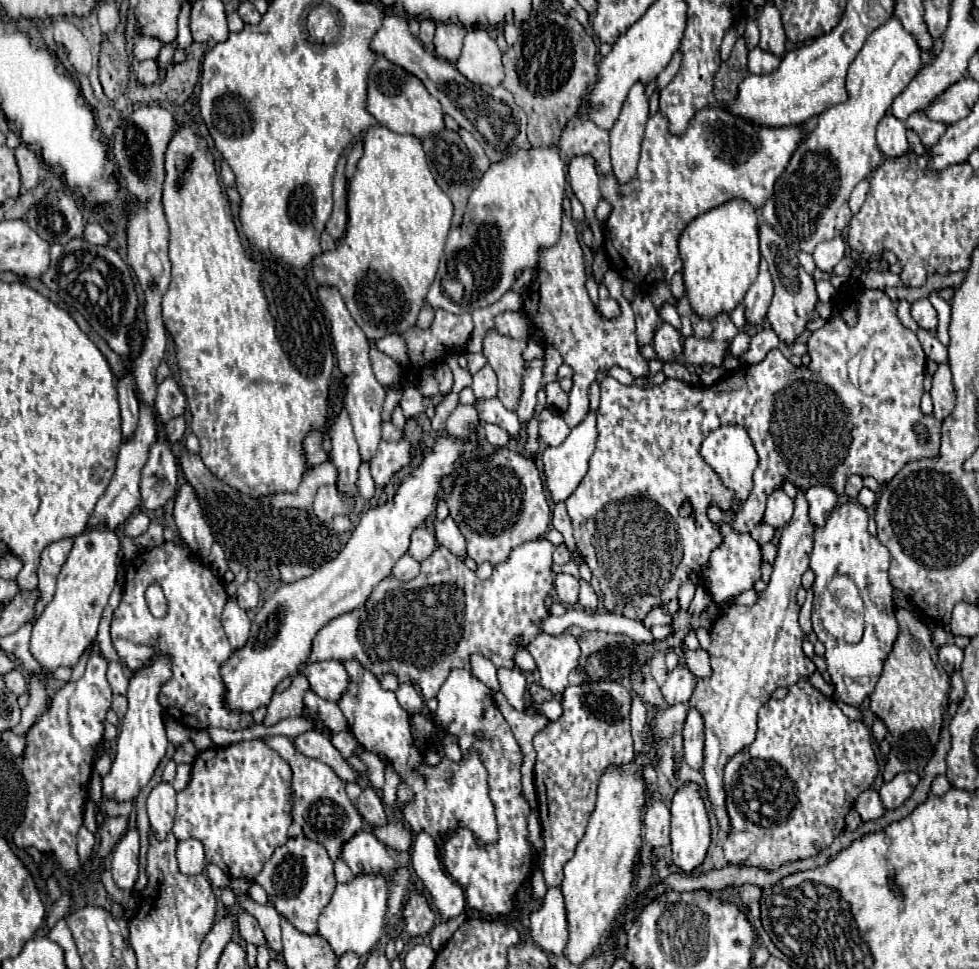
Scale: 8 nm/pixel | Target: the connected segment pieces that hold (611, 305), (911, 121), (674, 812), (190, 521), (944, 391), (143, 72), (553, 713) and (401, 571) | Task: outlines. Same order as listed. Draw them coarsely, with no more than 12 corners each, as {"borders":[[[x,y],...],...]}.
{"borders":[[[599,284],[601,316],[617,318],[619,304],[609,296],[607,286]],[[921,112],[905,124],[919,134],[925,146],[937,144],[947,124],[933,122]],[[695,782],[671,800],[671,858],[705,860],[711,826]],[[189,482],[173,516],[181,538],[207,558],[215,538]],[[947,364],[933,374],[933,416],[945,420],[955,408],[953,374]],[[143,60],[137,66],[137,82],[153,84],[157,80],[157,62]],[[555,698],[530,708],[544,711],[550,721],[556,721],[563,713],[560,701]],[[405,554],[393,566],[393,576],[409,582],[419,574],[419,562]]]}

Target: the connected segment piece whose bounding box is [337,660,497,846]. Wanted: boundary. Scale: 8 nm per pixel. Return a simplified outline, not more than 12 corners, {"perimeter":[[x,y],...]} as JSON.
{"perimeter":[[357,660],[339,708],[413,798],[403,820],[435,844],[457,828],[497,842],[477,750],[429,766],[411,716]]}

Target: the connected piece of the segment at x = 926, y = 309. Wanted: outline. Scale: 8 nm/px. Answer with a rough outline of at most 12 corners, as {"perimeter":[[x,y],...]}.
{"perimeter":[[929,300],[911,306],[923,330],[937,330],[937,310]]}

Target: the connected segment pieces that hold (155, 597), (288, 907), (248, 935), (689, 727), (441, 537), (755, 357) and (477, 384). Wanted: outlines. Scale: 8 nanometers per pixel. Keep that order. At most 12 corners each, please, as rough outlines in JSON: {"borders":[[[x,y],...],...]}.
{"borders":[[[159,584],[145,592],[147,606],[155,618],[167,614],[167,598]],[[289,838],[257,884],[305,934],[337,886],[319,842]],[[241,912],[237,926],[245,942],[265,946],[255,916]],[[691,708],[683,728],[685,762],[703,766],[703,730],[699,710]],[[451,516],[433,520],[441,546],[465,556],[465,538]],[[763,328],[751,338],[741,364],[757,364],[769,350],[781,348],[791,356],[793,346]],[[485,364],[473,374],[477,398],[497,396],[495,370]]]}

